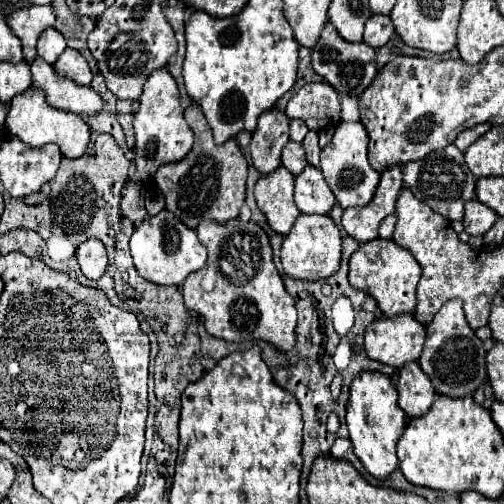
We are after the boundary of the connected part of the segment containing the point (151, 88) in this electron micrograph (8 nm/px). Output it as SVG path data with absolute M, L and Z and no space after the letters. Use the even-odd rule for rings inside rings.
M165 68L155 70L143 84L139 110L135 112L133 118L133 128L135 128L135 146L133 146L135 174L131 174L129 180L145 184L145 188L153 188L153 176L157 168L169 162L183 160L183 156L187 156L193 146L193 132L183 118L183 106L179 102L177 82Z

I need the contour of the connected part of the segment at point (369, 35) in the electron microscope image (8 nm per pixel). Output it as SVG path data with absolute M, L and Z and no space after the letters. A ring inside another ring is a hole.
M373 14L365 24L363 42L373 48L381 48L391 40L393 34L395 34L395 30L393 30L391 18L383 16L383 14Z

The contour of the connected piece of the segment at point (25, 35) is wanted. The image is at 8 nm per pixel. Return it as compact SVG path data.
M31 6L9 14L9 24L13 34L23 44L23 56L29 62L29 56L37 56L37 38L45 28L55 24L55 12L49 6Z

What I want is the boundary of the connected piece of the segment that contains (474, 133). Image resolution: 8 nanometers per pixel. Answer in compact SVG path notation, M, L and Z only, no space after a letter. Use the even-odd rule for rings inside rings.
M477 124L475 128L467 128L467 130L463 130L459 136L457 136L457 140L453 142L461 152L465 152L477 138L481 138L487 130L489 130L491 126L487 126L487 124Z

